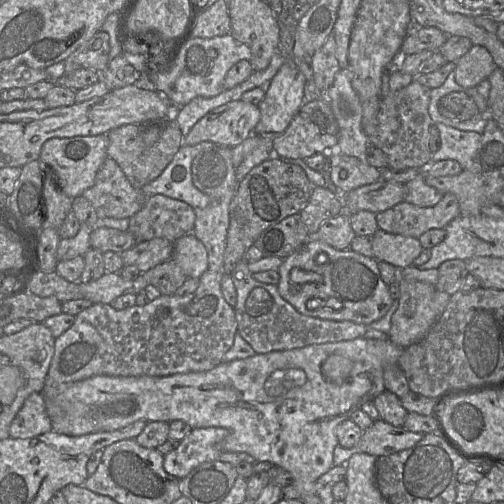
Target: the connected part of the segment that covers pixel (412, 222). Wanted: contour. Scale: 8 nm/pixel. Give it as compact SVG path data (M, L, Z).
M451 193L432 207L419 207L402 201L399 204L376 213L378 228L385 232L419 238L431 229L444 229L460 215L459 202Z

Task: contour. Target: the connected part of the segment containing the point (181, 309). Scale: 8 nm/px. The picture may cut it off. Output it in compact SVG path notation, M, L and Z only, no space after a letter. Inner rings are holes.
M207 269L199 278L199 286L194 293L178 296L173 295L161 295L160 297L150 301L143 306L132 306L123 310L117 310L113 308L110 304L94 303L90 307L84 309L77 315L75 315L75 321L72 326L67 329L60 336L55 338L55 351L51 359L47 376L45 379L45 385L41 392L44 401L46 413L50 419L63 417L63 411L56 403L56 396L61 392L68 384L81 381L84 379L91 378L97 375L106 376L169 376L178 373L188 373L188 372L201 372L208 371L219 365L222 362L224 354L232 347L235 335L238 332L237 320L235 316L234 308L226 302L221 291L221 279L223 277L223 272L215 272Z

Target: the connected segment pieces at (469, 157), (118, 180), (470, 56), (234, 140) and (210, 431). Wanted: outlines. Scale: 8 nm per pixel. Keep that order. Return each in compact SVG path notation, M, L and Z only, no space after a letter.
M435 122L440 133L440 147L432 154L432 162L440 160L455 160L462 169L469 168L480 148L482 134L474 131L464 131Z
M109 157L102 163L94 185L82 196L91 203L99 219L130 219L146 199L140 190L131 185L116 161Z
M473 45L456 62L455 77L464 88L475 88L480 82L487 80L497 68L488 49L481 45Z
M243 100L228 102L203 116L183 137L183 145L211 142L235 147L254 134L260 117L260 109L256 105Z
M222 427L192 429L175 449L164 455L164 470L183 479L199 465L219 460L220 443L227 435L228 430Z

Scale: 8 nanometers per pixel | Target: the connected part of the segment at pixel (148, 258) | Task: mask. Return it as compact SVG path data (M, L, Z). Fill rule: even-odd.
M154 238L139 242L120 255L124 265L136 266L144 273L171 259L174 252L173 244L164 238Z

